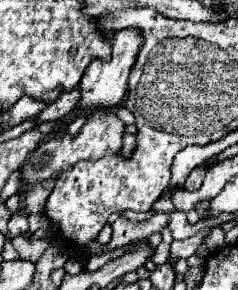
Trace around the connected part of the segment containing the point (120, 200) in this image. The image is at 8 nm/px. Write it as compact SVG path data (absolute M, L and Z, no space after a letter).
M136 118L136 126L138 146L130 158L110 156L102 160L82 160L74 164L74 168L60 174L44 212L60 226L60 232L66 240L78 246L86 246L100 234L112 212L148 212L170 184L170 164L174 154L190 144L204 146L220 140L194 138L194 134L166 134L166 130L154 130L154 126L146 126L142 118Z

